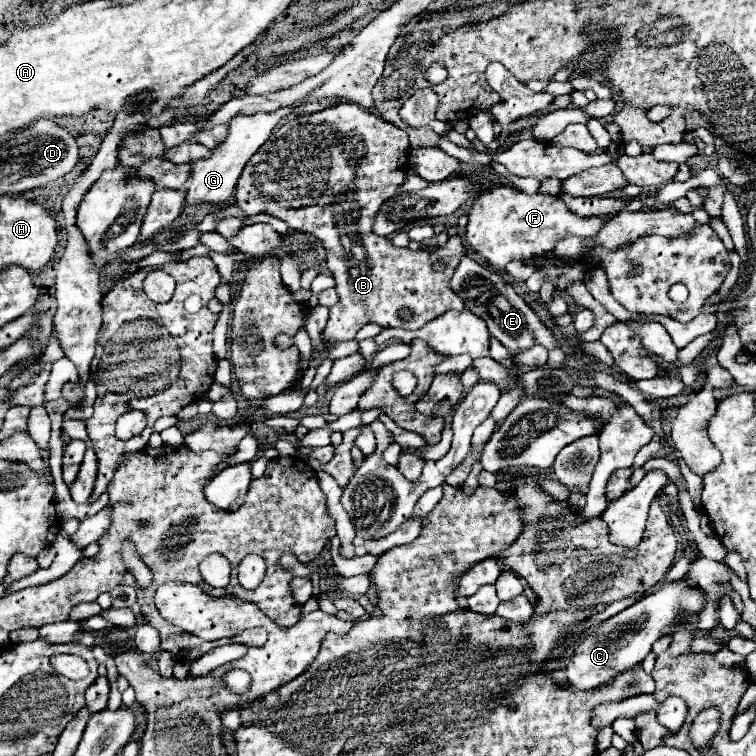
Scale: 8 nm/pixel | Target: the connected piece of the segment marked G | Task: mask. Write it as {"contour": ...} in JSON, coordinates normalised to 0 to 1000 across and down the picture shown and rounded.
{"contour":[[[390,136],[385,142],[369,142],[361,149],[335,149],[335,152],[311,152],[303,160],[303,179],[300,184],[279,197],[279,208],[276,210],[263,210],[255,216],[255,231],[250,237],[250,250],[247,250],[247,271],[258,271],[258,269],[298,269],[313,245],[313,237],[321,226],[321,221],[327,218],[327,213],[335,208],[335,202],[340,202],[340,197],[356,187],[361,171],[366,168],[366,163],[380,155],[390,142],[396,142],[398,136]]]}

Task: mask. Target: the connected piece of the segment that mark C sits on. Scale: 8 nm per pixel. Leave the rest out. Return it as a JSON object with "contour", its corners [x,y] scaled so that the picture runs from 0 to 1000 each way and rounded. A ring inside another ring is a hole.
{"contour":[[[906,766],[893,771],[877,771],[874,779],[869,779],[866,784],[858,784],[856,790],[851,790],[832,806],[816,811],[813,816],[798,821],[763,851],[747,882],[750,903],[766,914],[782,914],[803,906],[816,893],[837,885],[861,864],[861,853],[872,843],[896,835],[896,811],[901,806],[925,811],[930,806],[930,792],[933,787],[911,776]]]}

